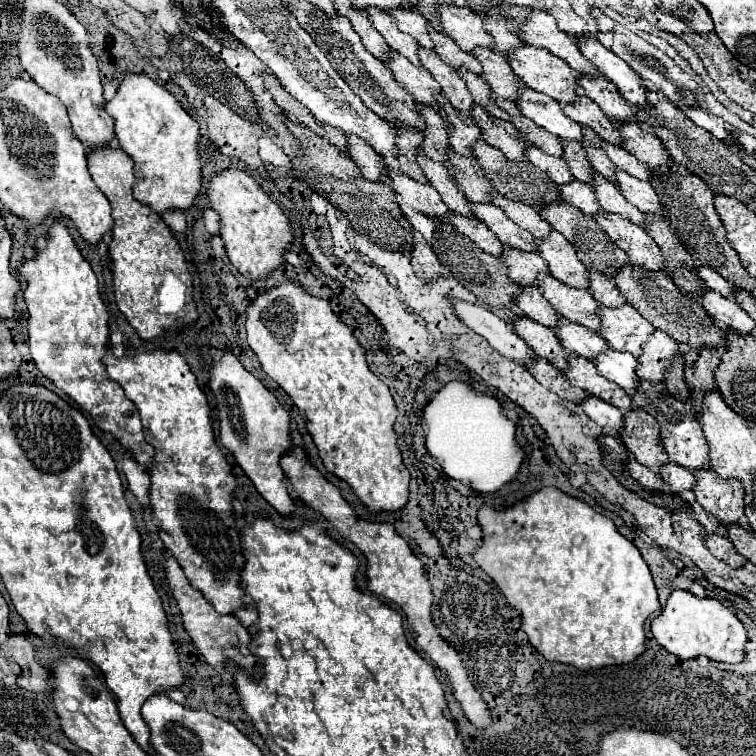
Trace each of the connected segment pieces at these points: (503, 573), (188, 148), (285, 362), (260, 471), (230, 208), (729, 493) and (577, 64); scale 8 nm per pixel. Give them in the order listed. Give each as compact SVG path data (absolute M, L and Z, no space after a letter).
M542 487L534 493L530 493L528 497L524 497L522 501L504 507L504 509L494 509L490 505L482 505L478 509L478 525L482 527L482 545L478 547L478 551L474 553L474 561L482 567L482 571L486 571L494 583L500 587L502 595L506 597L506 601L520 611L522 615L522 631L528 635L530 643L548 659L548 661L558 661L558 663L566 663L566 665L574 665L578 669L600 669L606 665L624 665L630 663L632 659L636 659L642 651L644 651L644 621L652 615L660 611L660 603L658 603L658 595L656 595L656 587L650 575L650 569L646 565L646 561L642 559L640 551L636 549L636 545L632 541L628 541L626 537L622 537L618 533L618 529L614 527L612 519L596 513L586 501L576 499L564 491L560 491L558 487Z
M126 73L116 95L106 101L106 111L114 119L114 133L120 149L126 151L142 177L134 187L134 197L152 207L154 213L164 209L188 209L200 191L200 155L198 123L182 109L174 95L160 87L146 73Z
M284 279L250 301L246 309L246 331L248 345L256 353L262 369L290 395L294 405L306 417L306 427L318 447L326 471L346 481L372 513L402 509L408 501L410 473L402 463L392 429L396 419L394 399L390 389L370 371L364 347L332 311L330 303L308 295L298 281Z
M222 351L218 361L210 367L210 389L218 403L220 419L220 443L234 455L242 471L256 485L258 493L282 515L294 511L294 503L288 495L284 473L280 469L280 457L292 447L288 411L278 403L278 399L248 373L240 359L232 351Z
M226 169L212 175L206 195L210 207L220 215L220 237L224 241L228 259L242 275L260 279L284 263L282 253L292 241L288 217L246 171Z
M714 471L694 473L696 501L720 523L738 523L744 515L744 489L736 479L722 479Z
M532 11L528 23L522 25L520 29L514 21L506 21L506 27L510 31L518 33L526 43L530 43L534 47L544 47L552 55L564 59L580 75L594 75L594 77L602 75L590 61L584 59L576 41L558 27L554 15L550 15L546 11Z

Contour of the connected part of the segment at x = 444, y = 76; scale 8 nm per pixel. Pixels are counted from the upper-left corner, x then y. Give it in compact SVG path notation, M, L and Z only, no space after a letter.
M420 47L418 57L420 57L422 65L432 73L432 77L442 85L444 95L448 97L448 101L458 111L462 111L462 107L468 109L468 107L474 105L474 99L472 99L466 83L462 83L462 77L452 67L448 67L446 63L442 63L442 59L434 51Z

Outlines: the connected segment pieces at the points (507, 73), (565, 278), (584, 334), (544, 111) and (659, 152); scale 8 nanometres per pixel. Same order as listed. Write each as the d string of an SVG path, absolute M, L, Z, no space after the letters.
M476 47L472 53L484 65L484 79L490 83L494 93L498 97L506 97L508 101L518 99L518 91L522 91L524 83L518 75L514 75L514 71L510 71L506 57L488 47Z
M552 231L548 239L540 241L540 255L550 265L550 273L562 283L578 289L588 289L590 273L586 265L578 259L574 245L568 243L562 233Z
M560 319L558 327L554 329L556 337L560 339L560 343L566 347L566 351L582 355L586 359L594 359L594 355L600 355L602 351L608 351L608 343L606 339L602 339L598 333L570 323L568 319Z
M524 87L522 95L518 99L518 109L522 115L530 117L536 125L558 135L560 139L582 141L582 125L572 121L570 117L566 117L558 101L554 101L542 93L536 93L530 87Z
M616 123L616 127L622 133L624 139L624 149L630 151L636 159L640 159L642 163L650 165L650 167L660 167L660 165L672 165L674 161L670 159L666 147L662 147L662 141L652 135L646 133L640 125L636 123Z

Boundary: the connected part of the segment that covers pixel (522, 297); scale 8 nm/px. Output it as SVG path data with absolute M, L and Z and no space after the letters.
M522 287L522 293L516 297L516 303L530 319L538 321L540 325L554 327L554 323L558 323L560 319L560 315L552 311L550 303L546 303L538 287Z

